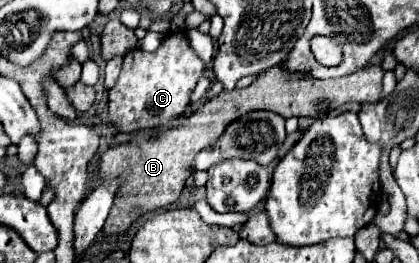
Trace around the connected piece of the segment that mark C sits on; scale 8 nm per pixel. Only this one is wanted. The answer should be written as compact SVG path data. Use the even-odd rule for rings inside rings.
M182 31L170 33L154 53L142 49L128 51L124 55L120 77L108 93L110 123L114 123L122 133L170 125L188 107L190 95L204 69L204 61L196 57Z

